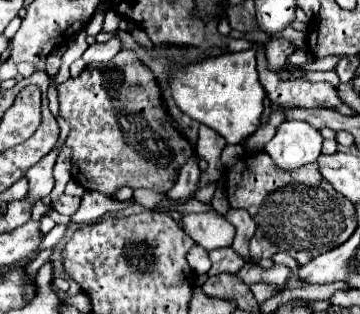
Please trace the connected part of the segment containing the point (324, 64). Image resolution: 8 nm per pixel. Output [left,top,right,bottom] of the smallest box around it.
[303,56,339,70]

